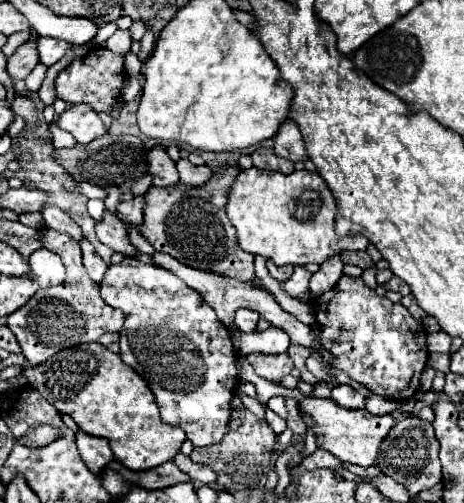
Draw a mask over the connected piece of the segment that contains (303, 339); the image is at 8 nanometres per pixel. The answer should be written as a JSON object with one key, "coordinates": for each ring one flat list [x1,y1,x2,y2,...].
{"coordinates":[[154,253,154,261,156,261,158,267,166,267,168,271,174,271,186,285,190,285,192,289,200,291,200,295,204,297,204,301,208,301,208,303,214,307,214,311,218,313,220,321,224,321,224,325,226,325,228,329,234,327,234,313,236,313,240,307,250,307,250,309,258,311,270,325,278,325,280,329,284,329,284,331,290,335,292,343,298,343,298,345,304,345,304,347,312,347,312,345,314,345,314,343,312,343,314,339,312,339,312,335,310,335,310,327,304,325,304,323,300,323,296,317,290,317,290,313,282,311,280,305,278,305,278,301,274,301,274,297,270,297,270,295,266,293,266,289,258,289,258,287,252,287,250,283,240,283,240,281,234,283,234,279,222,279,222,277,218,277,218,275,214,275,214,273,190,269,190,267,182,265,180,261,174,261,174,257,166,257,166,253]]}

